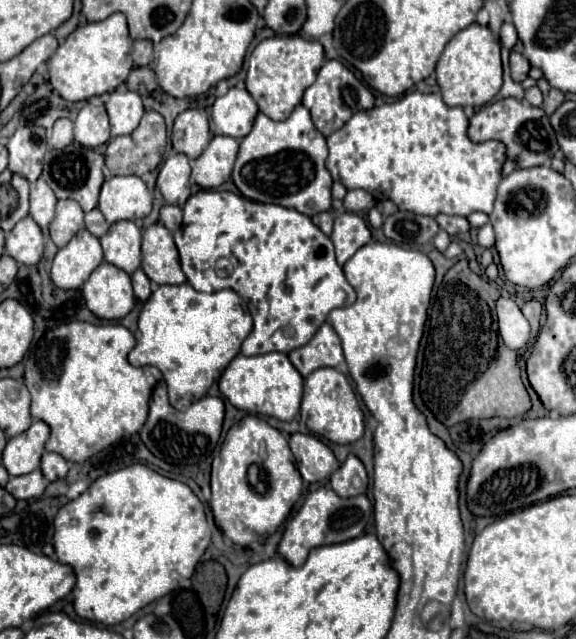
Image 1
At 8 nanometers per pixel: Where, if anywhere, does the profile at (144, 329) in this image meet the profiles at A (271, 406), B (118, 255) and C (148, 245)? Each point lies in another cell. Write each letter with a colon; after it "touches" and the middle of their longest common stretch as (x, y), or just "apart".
A: touches (227, 366)
B: apart
C: touches (170, 284)

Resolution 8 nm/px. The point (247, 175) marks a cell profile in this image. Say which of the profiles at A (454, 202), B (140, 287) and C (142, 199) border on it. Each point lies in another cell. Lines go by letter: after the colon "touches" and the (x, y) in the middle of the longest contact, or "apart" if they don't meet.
A: touches (326, 159)
B: apart
C: apart

